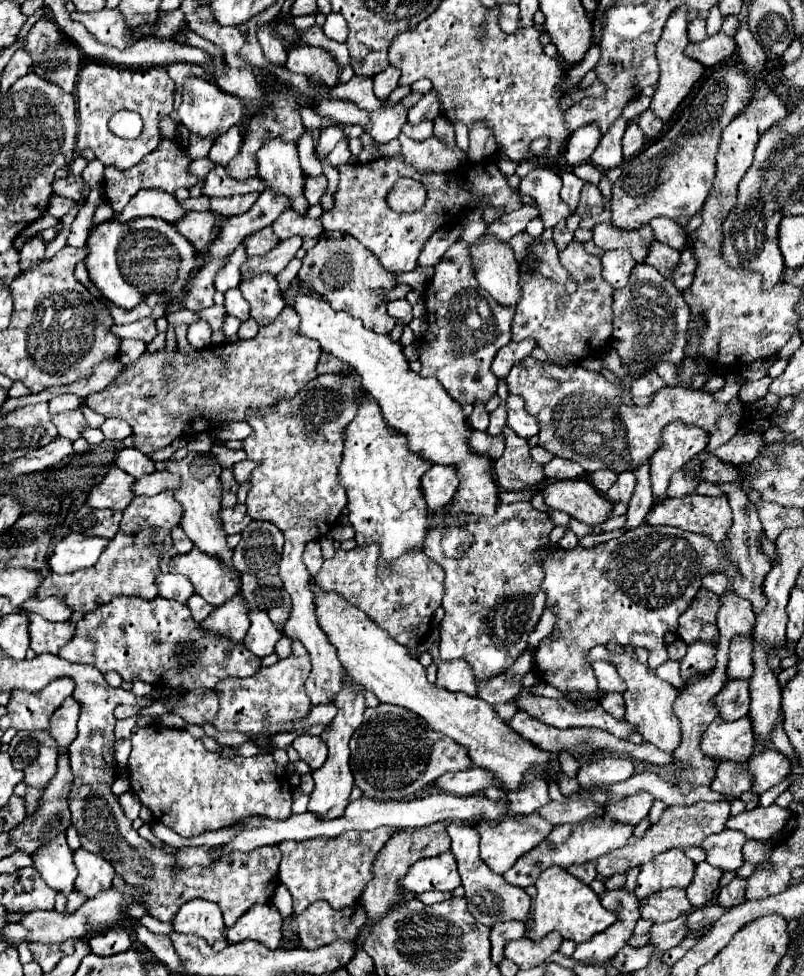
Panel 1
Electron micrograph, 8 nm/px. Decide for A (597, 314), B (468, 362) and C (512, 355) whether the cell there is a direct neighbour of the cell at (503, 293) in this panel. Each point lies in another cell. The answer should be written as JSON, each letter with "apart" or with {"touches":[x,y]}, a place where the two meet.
{"A":{"touches":[518,288]},"B":{"touches":[480,285]},"C":"apart"}

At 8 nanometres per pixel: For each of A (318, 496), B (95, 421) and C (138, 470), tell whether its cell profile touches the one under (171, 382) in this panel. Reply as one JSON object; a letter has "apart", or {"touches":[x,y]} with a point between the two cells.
{"A":{"touches":[278,398]},"B":{"touches":[95,411]},"C":{"touches":[140,451]}}

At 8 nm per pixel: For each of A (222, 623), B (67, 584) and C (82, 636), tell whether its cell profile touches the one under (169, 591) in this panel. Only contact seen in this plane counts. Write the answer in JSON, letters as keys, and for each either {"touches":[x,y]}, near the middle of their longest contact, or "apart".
{"A":"apart","B":{"touches":[156,585]},"C":{"touches":[172,599]}}

